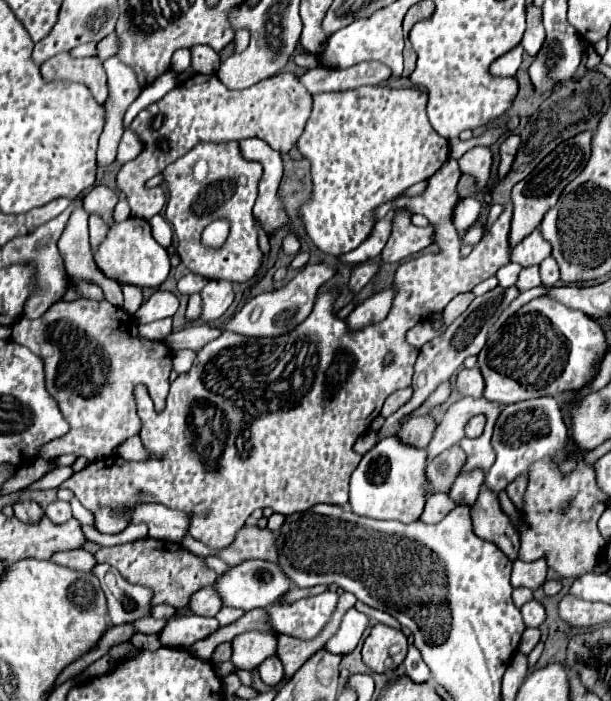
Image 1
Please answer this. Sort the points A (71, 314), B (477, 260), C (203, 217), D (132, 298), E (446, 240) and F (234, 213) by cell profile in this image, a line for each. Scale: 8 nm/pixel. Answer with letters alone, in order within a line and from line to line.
A
B E
C F
D

